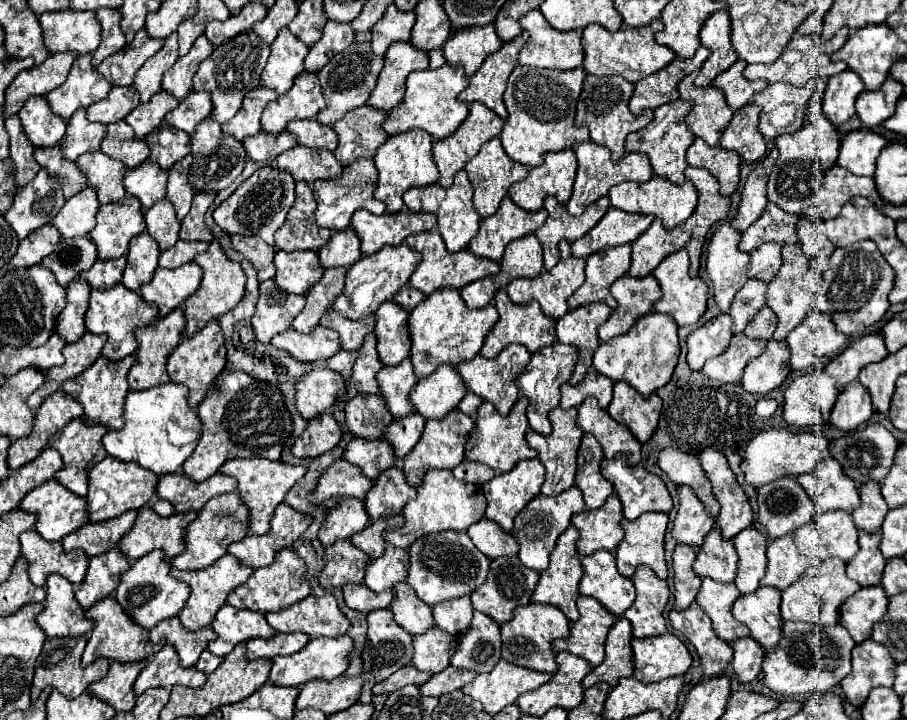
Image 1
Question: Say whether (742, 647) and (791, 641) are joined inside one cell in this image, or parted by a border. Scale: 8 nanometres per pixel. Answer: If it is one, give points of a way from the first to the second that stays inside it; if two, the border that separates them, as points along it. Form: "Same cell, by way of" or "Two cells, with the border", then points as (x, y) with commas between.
Two cells, with the border (761, 672), (765, 652)

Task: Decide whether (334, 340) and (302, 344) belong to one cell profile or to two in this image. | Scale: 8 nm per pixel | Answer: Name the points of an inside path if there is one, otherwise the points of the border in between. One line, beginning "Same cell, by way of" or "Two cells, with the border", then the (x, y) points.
Same cell, by way of (330, 344)

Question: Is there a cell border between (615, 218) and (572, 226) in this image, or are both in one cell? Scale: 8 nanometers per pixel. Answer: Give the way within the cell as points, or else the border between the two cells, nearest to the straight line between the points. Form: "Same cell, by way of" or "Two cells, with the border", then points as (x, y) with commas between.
Two cells, with the border (571, 244), (576, 239), (586, 235), (604, 217), (611, 206)

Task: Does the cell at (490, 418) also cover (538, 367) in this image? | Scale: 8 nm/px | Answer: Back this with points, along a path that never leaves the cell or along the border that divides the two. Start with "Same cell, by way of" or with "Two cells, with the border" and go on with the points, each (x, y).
Two cells, with the border (520, 395), (526, 396), (527, 400), (529, 401), (529, 405), (527, 408), (527, 418), (531, 429)

